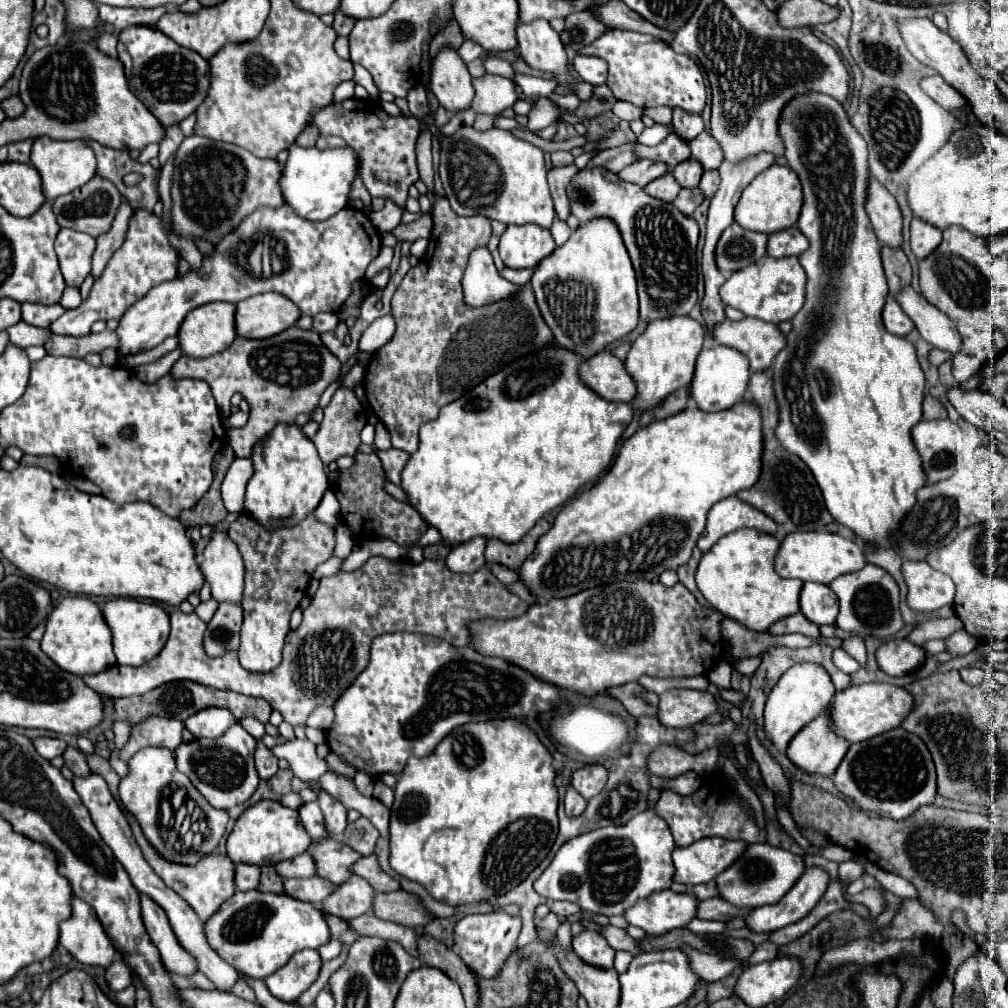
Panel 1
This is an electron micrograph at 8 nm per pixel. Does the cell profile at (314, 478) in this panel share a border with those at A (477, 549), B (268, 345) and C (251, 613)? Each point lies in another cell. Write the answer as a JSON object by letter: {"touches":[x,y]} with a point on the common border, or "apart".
{"A":"apart","B":{"touches":[268,432]},"C":{"touches":[259,520]}}

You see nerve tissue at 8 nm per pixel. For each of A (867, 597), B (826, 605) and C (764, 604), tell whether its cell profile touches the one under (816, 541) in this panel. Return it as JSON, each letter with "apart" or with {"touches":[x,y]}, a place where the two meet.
{"A":{"touches":[848,572]},"B":{"touches":[817,582]},"C":{"touches":[777,572]}}

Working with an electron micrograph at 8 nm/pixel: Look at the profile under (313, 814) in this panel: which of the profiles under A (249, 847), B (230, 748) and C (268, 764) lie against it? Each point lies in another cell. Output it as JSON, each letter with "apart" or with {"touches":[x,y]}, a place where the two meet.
{"A":{"touches":[304,827]},"B":"apart","C":"apart"}

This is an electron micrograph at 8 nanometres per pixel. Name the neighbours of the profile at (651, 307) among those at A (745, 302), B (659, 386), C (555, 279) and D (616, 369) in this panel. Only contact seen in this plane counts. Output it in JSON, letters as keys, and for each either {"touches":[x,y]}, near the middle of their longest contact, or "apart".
{"A":"apart","B":{"touches":[667,316]},"C":{"touches":[628,254]},"D":"apart"}

